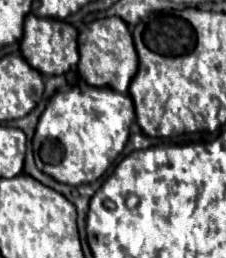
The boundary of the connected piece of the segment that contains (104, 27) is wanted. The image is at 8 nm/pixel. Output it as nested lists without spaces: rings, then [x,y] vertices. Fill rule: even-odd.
[[[112,16],[88,24],[88,28],[80,32],[78,50],[80,50],[78,72],[90,86],[108,86],[116,92],[124,94],[128,92],[128,84],[138,70],[138,56],[132,42],[132,34],[122,18]]]

